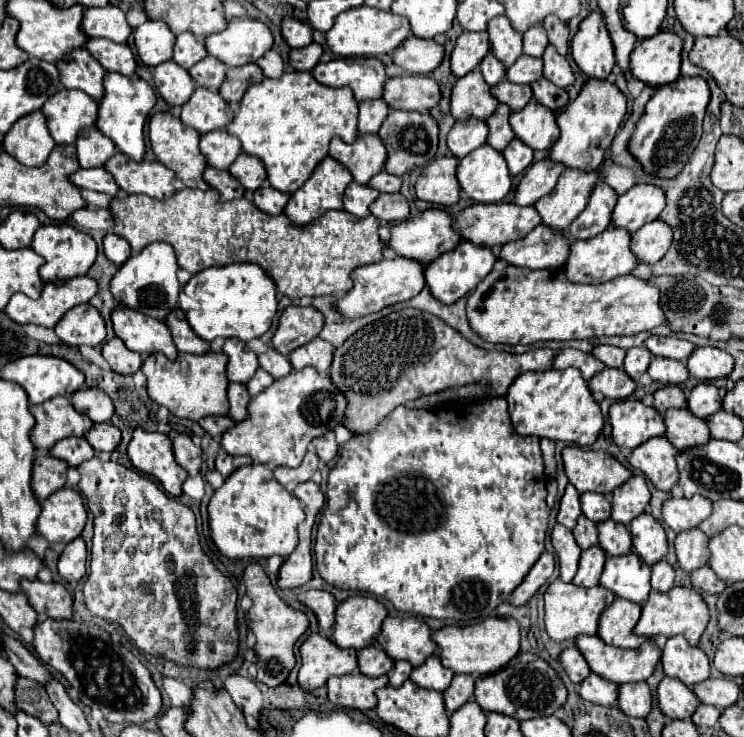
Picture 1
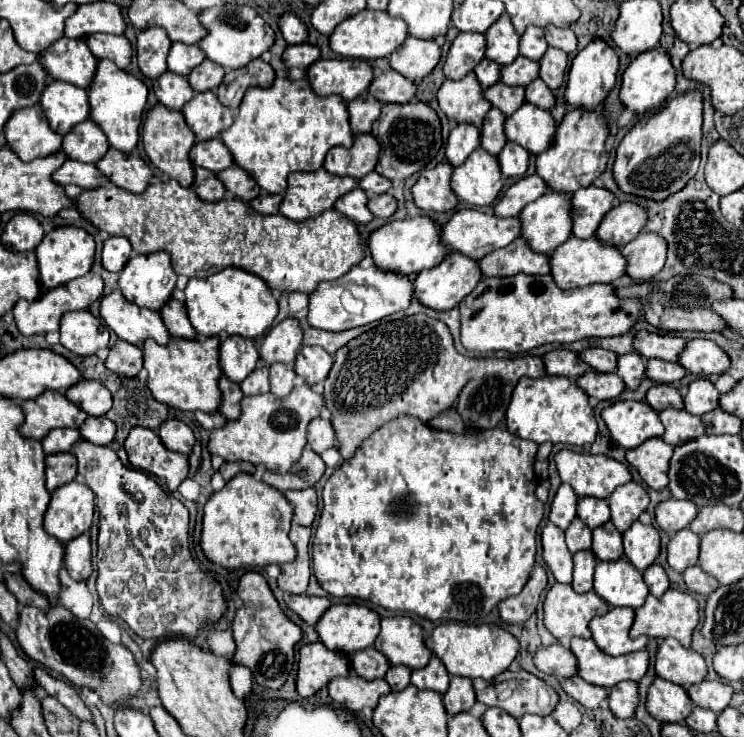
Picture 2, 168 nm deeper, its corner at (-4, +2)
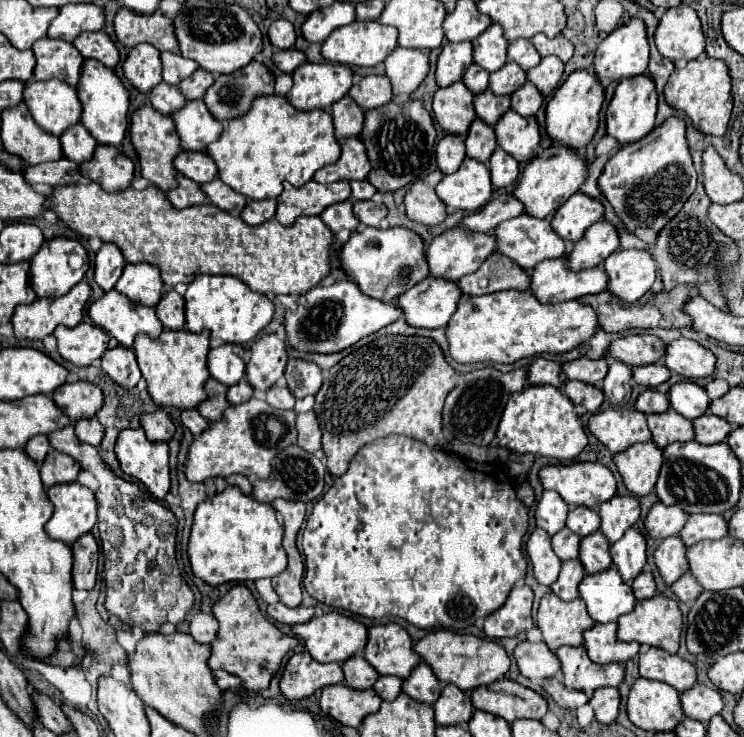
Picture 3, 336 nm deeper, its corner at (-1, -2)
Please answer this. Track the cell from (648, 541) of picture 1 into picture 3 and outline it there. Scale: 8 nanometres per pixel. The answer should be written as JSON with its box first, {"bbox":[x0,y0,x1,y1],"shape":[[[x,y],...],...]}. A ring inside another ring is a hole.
{"bbox":[609,528,647,584],"shape":[[[629,528],[621,540],[613,542],[609,552],[611,552],[611,560],[617,568],[617,572],[621,574],[621,578],[625,580],[625,584],[631,584],[635,580],[635,576],[641,572],[643,564],[647,562],[645,538],[635,528]]]}

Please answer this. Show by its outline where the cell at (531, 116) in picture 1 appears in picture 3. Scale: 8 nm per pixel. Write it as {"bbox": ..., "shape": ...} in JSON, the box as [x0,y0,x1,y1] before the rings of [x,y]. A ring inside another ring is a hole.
{"bbox":[495,110,539,162],"shape":[[[509,110],[495,124],[497,146],[509,152],[517,162],[531,160],[539,150],[539,124],[535,118],[523,118]]]}

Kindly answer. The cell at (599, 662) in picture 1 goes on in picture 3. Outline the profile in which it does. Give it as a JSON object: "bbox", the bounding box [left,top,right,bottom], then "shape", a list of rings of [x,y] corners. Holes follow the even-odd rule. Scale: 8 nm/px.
{"bbox":[555,646,625,694],"shape":[[[561,646],[555,650],[555,656],[561,662],[563,684],[571,690],[581,690],[585,694],[591,694],[597,688],[619,686],[623,682],[625,668],[621,664],[599,666],[589,660],[583,646],[577,648]]]}

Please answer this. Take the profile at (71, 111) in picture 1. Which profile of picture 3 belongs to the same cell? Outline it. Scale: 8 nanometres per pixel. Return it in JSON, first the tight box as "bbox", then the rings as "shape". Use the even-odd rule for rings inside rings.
{"bbox":[23,80,81,136],"shape":[[[63,80],[27,82],[23,90],[23,102],[29,106],[35,122],[55,136],[61,136],[81,118],[77,92]]]}

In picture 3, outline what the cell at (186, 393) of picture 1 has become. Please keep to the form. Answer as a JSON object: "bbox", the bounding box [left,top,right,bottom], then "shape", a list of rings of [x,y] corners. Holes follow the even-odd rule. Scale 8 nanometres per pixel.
{"bbox":[133,330,209,410],"shape":[[[163,330],[159,338],[137,336],[133,344],[133,352],[137,356],[143,378],[147,380],[147,390],[155,400],[171,400],[171,402],[155,402],[157,406],[175,406],[181,410],[197,408],[205,400],[203,384],[209,378],[207,372],[207,352],[209,352],[209,332],[203,330],[193,334],[189,330]]]}

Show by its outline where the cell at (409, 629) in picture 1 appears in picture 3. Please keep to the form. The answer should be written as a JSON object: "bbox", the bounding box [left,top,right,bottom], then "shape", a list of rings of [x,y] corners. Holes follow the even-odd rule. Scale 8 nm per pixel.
{"bbox":[365,622,421,680],"shape":[[[389,622],[369,630],[365,660],[369,660],[381,676],[393,674],[405,680],[421,658],[413,652],[413,642],[407,630],[397,622]]]}

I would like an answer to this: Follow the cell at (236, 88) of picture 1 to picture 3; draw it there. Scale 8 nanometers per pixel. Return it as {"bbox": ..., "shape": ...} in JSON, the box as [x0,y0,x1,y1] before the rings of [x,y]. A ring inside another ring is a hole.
{"bbox":[203,60,275,122],"shape":[[[253,60],[239,72],[215,78],[205,92],[203,102],[219,122],[233,120],[245,116],[255,98],[273,94],[273,84],[275,78],[269,68]]]}

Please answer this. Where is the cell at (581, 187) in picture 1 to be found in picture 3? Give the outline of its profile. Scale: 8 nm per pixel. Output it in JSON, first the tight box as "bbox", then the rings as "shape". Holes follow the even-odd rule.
{"bbox":[493,214,567,272],"shape":[[[521,214],[517,218],[511,218],[511,220],[505,220],[501,222],[495,230],[493,230],[493,236],[497,240],[497,248],[495,252],[497,254],[503,254],[507,258],[511,258],[519,268],[523,268],[525,272],[531,272],[539,262],[543,260],[553,260],[553,258],[561,258],[567,250],[565,246],[565,240],[561,236],[557,236],[553,230],[551,230],[551,224],[549,220],[537,220],[533,216],[527,216],[527,214]]]}

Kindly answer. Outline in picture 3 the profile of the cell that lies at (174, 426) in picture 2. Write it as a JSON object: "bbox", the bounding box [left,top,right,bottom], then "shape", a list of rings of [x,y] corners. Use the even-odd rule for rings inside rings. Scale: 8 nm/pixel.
{"bbox":[141,408,175,442],"shape":[[[163,408],[141,416],[141,426],[151,442],[167,442],[175,434],[175,426]]]}

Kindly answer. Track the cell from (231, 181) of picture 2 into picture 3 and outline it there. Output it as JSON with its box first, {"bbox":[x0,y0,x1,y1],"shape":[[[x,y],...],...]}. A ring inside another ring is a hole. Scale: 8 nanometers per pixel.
{"bbox":[201,178,247,212],"shape":[[[217,178],[207,182],[207,184],[203,184],[201,190],[207,194],[207,198],[209,198],[209,202],[213,202],[213,206],[217,206],[217,208],[221,208],[225,212],[239,212],[247,204],[245,196],[229,190],[229,186],[225,186]]]}

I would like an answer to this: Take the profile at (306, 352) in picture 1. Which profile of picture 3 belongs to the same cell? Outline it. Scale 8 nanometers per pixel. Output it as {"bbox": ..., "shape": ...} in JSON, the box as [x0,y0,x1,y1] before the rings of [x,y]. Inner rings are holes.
{"bbox":[285,360,323,398],"shape":[[[289,360],[285,368],[285,382],[295,398],[305,398],[321,388],[323,374],[313,362]]]}

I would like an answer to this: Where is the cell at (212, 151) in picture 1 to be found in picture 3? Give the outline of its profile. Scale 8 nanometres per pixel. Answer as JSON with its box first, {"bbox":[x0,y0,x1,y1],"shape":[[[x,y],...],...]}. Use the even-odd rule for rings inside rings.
{"bbox":[173,152,217,184],"shape":[[[179,152],[173,160],[173,166],[179,174],[195,180],[197,184],[205,184],[217,178],[217,166],[205,152]]]}

